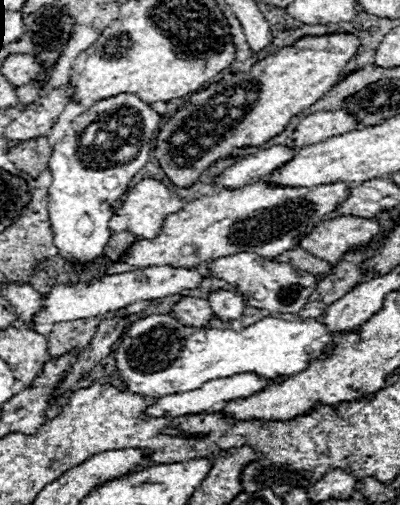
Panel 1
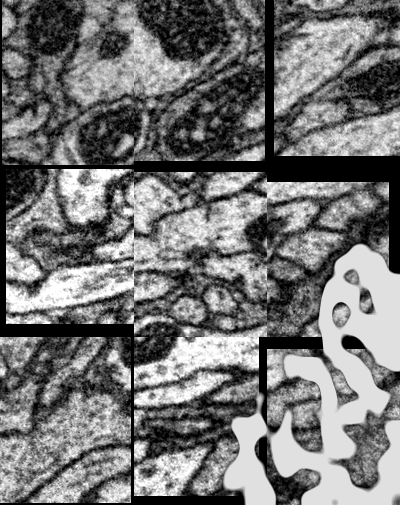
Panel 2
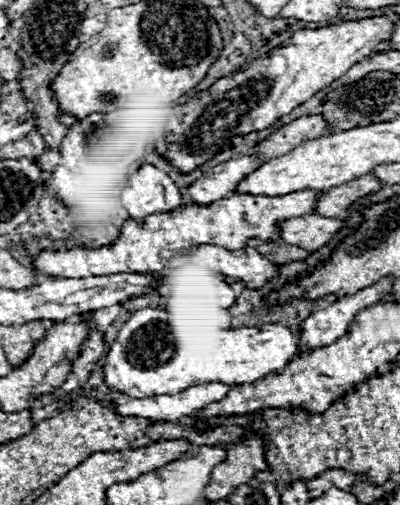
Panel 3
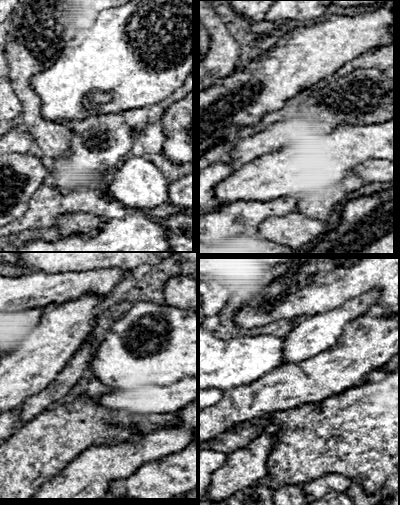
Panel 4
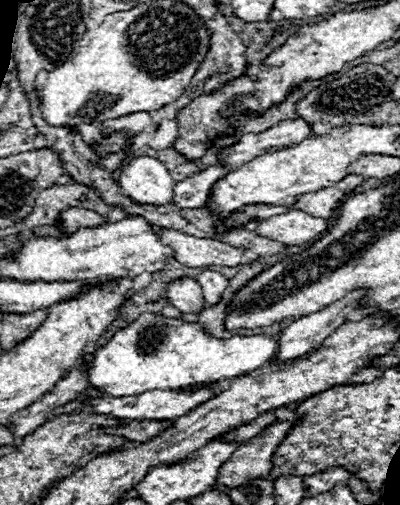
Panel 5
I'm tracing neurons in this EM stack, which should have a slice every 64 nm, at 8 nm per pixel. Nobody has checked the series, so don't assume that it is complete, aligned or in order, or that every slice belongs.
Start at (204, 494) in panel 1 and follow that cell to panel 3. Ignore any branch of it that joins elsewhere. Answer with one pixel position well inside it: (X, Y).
(245, 458)

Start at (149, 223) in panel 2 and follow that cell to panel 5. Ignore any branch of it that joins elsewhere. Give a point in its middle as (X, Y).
(146, 181)

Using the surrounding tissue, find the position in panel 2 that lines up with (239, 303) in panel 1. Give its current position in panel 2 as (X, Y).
(239, 306)

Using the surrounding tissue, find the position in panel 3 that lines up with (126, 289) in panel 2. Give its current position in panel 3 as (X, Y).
(120, 302)

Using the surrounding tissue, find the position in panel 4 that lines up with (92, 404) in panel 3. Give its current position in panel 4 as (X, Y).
(88, 397)

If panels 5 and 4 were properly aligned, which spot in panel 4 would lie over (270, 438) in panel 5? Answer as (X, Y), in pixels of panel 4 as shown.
(267, 444)

